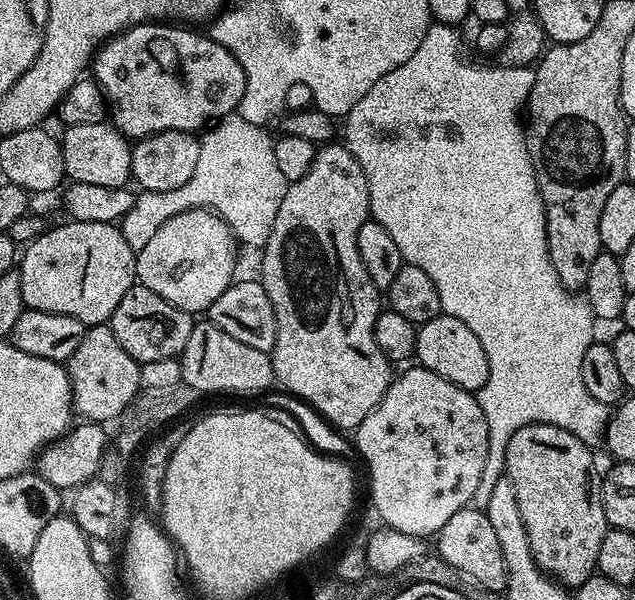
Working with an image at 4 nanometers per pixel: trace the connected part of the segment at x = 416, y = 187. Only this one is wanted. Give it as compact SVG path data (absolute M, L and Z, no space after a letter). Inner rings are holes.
M432 24L417 52L401 64L401 68L393 68L389 76L381 76L357 104L345 115L347 122L347 138L352 156L361 164L361 172L365 172L365 180L369 184L370 217L397 243L401 248L401 256L408 266L421 268L421 272L429 272L429 280L433 280L433 288L437 288L437 296L441 300L442 313L453 316L453 320L461 320L481 340L481 348L485 348L485 356L489 360L489 380L479 391L477 397L481 412L485 412L485 424L489 424L489 452L485 456L485 472L481 472L483 486L490 488L504 473L506 460L506 445L510 437L519 428L531 423L555 425L557 428L571 432L584 445L594 447L594 442L602 443L607 432L609 408L601 404L601 400L593 400L585 388L585 380L581 380L581 360L585 360L585 352L592 342L596 341L595 325L597 319L591 311L591 305L586 297L566 290L557 276L551 263L547 247L547 218L546 208L539 195L539 181L535 178L535 166L531 163L529 139L525 129L525 107L527 98L533 88L535 79L534 69L530 66L470 66L463 59L463 42L459 39L460 31L454 26Z

